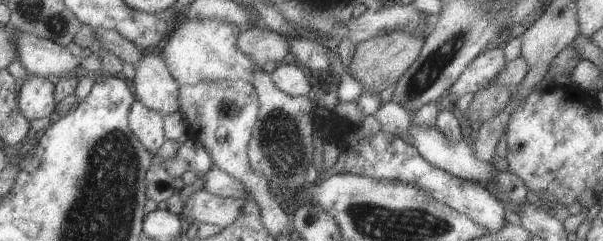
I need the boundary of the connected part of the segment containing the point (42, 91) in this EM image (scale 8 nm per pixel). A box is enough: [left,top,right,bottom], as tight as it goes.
[18,76,56,120]

